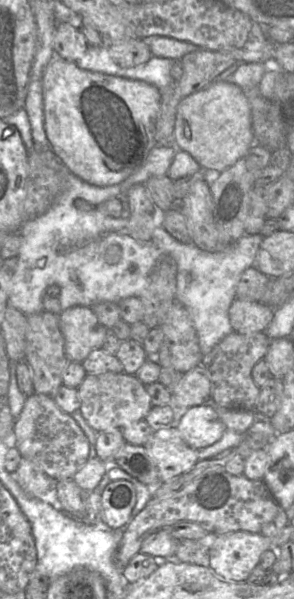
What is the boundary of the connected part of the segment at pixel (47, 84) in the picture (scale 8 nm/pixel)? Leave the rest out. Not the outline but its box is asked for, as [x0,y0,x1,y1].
[43,56,161,186]

